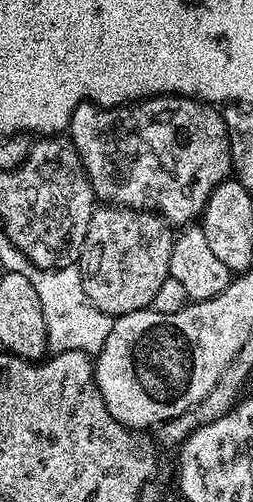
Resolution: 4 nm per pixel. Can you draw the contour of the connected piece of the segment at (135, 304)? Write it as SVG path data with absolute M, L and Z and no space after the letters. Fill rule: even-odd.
M102 204L88 220L88 236L80 269L84 292L100 312L111 316L153 307L156 291L170 276L172 248L176 237L171 223L153 210L131 210L128 206Z

